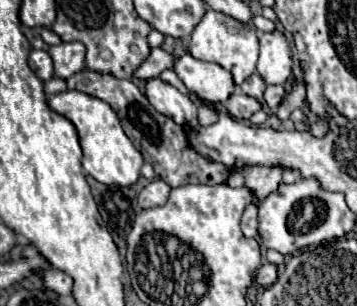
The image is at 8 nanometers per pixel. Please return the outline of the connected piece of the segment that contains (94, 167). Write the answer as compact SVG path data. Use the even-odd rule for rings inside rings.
M65 90L51 96L49 106L75 124L83 148L83 168L87 174L107 186L131 186L137 182L137 178L141 176L143 156L127 138L117 114L107 102L79 90Z

